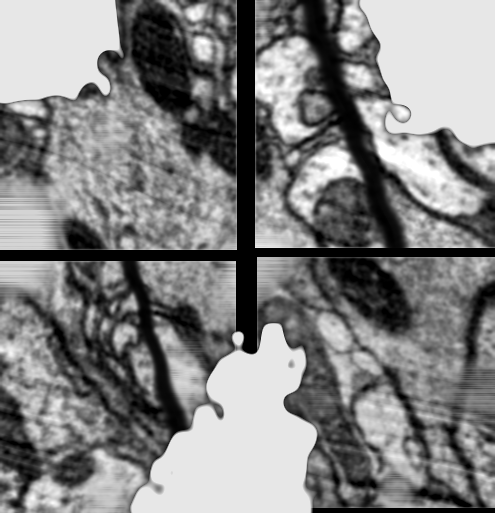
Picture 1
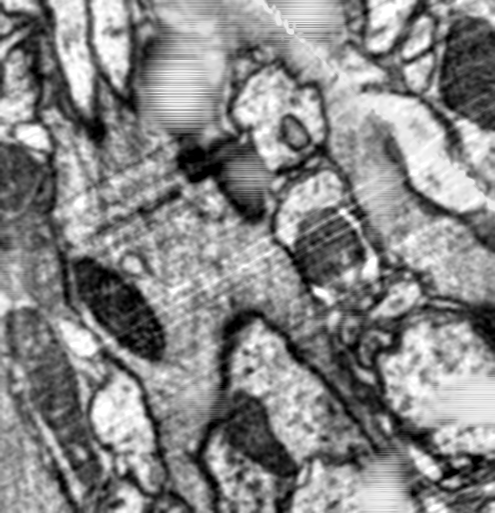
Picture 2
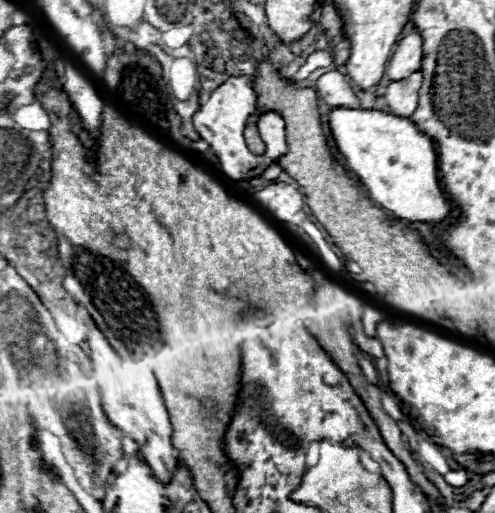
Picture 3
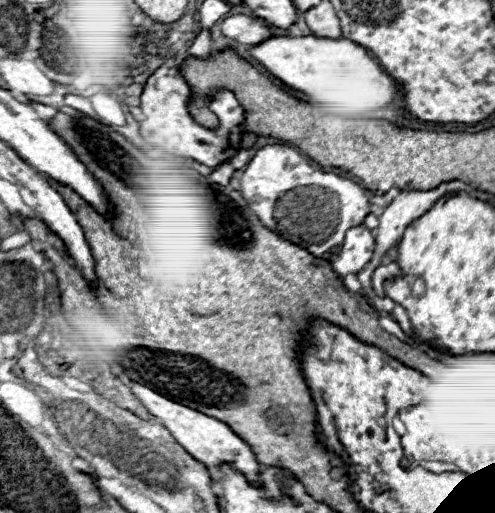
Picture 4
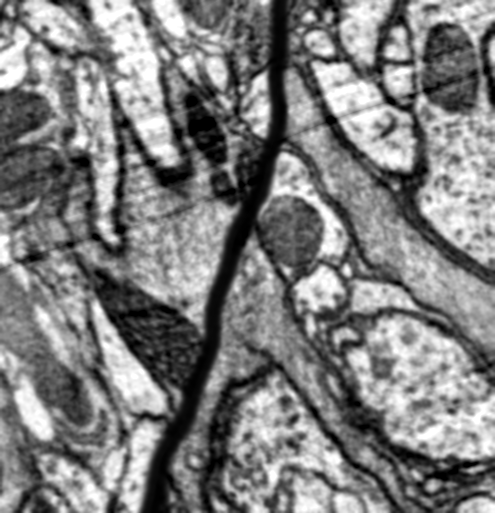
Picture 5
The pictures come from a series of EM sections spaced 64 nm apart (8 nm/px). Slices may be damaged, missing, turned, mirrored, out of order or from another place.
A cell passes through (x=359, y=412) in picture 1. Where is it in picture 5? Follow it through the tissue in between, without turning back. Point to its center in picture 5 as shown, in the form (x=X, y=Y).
(x=132, y=379)

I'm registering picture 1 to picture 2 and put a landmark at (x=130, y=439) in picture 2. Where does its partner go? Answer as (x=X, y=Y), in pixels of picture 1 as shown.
(x=391, y=427)

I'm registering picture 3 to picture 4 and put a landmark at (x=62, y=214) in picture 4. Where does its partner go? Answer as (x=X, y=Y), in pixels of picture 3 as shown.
(x=94, y=117)

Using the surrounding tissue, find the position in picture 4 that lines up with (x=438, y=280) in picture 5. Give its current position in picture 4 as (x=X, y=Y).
(x=441, y=159)

